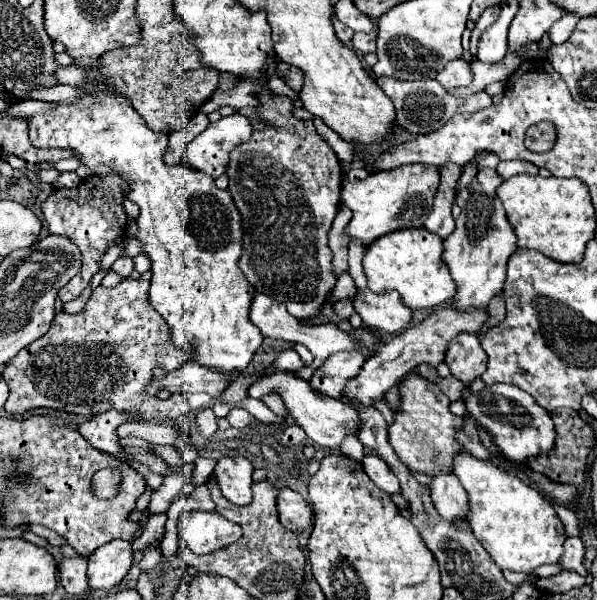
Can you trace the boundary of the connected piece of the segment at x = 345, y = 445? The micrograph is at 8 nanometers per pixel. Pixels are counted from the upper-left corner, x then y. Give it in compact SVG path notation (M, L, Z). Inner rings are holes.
M349 436L341 444L340 451L353 461L361 462L364 456L363 444L358 436Z

